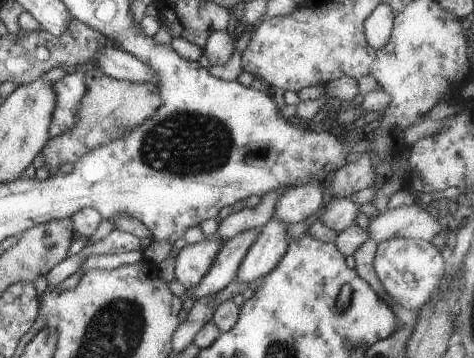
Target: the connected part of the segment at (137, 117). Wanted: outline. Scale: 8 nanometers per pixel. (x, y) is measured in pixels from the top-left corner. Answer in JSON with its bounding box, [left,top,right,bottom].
[41,64,161,177]

